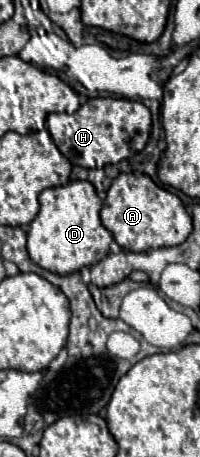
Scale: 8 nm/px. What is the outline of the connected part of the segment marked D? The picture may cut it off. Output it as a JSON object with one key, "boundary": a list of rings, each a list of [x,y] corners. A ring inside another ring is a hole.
{"boundary":[[[75,180],[71,184],[43,190],[39,196],[41,210],[27,232],[27,252],[41,268],[69,276],[85,266],[93,266],[109,254],[113,234],[101,224],[101,200],[91,182]]]}

